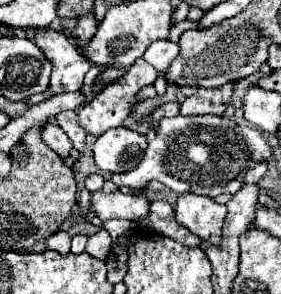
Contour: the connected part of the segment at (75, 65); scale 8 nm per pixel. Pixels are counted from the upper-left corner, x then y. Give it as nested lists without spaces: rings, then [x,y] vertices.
[[[54,30],[36,32],[34,42],[40,46],[44,56],[52,64],[50,92],[40,94],[40,96],[38,94],[30,96],[30,100],[26,104],[38,104],[52,94],[80,90],[82,82],[84,82],[84,74],[90,70],[90,60],[82,56],[82,52],[74,46],[74,42]]]

